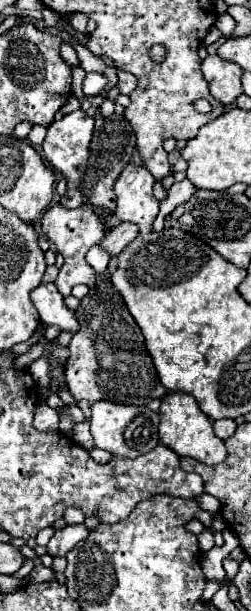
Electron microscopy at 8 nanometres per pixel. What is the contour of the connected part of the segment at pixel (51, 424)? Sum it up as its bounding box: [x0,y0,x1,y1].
[34,401,60,431]

